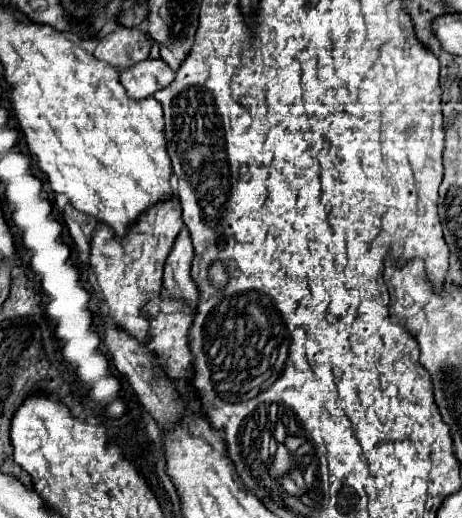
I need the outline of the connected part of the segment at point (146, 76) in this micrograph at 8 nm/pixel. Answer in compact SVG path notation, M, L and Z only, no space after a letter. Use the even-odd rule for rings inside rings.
M146 59L134 67L120 73L120 83L124 85L130 99L146 99L156 91L168 87L174 79L174 71L166 67L162 59Z

